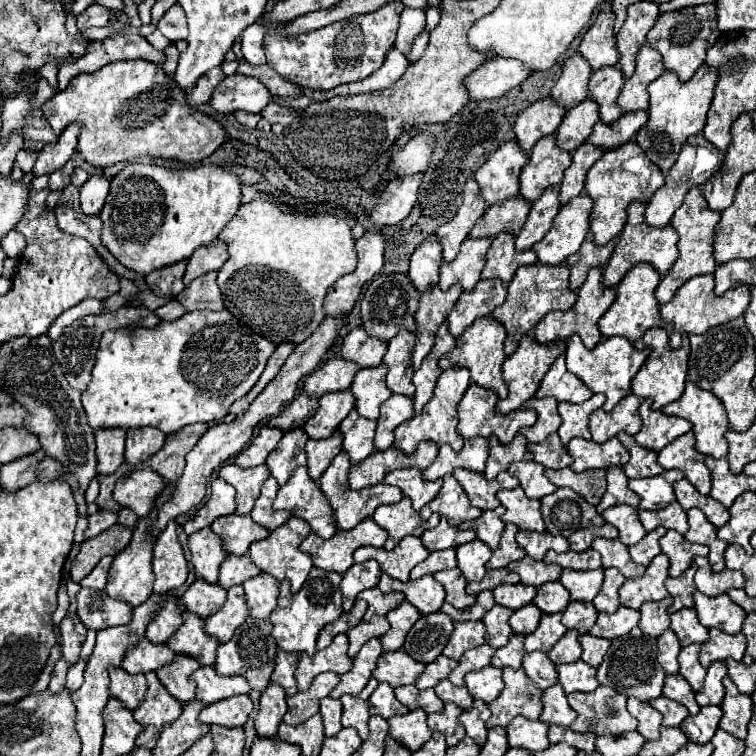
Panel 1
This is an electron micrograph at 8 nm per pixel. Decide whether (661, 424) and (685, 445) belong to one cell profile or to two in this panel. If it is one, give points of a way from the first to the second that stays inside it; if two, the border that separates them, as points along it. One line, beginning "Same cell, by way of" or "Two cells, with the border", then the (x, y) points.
Two cells, with the border (658, 452), (665, 445), (677, 439), (677, 437), (685, 435), (685, 433), (692, 430)

